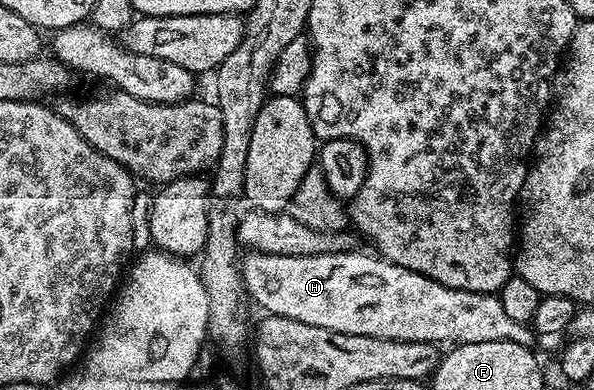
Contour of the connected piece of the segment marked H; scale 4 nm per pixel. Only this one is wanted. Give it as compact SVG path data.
M360 249L343 253L327 253L311 257L291 257L249 251L240 260L239 268L248 298L262 307L262 312L291 317L291 321L303 321L303 325L319 325L319 329L331 329L344 335L375 337L376 339L398 339L442 345L460 345L479 341L511 341L527 348L534 346L535 332L528 323L520 323L503 310L500 294L475 293L467 289L451 289L415 273L403 269L376 254L364 255Z

